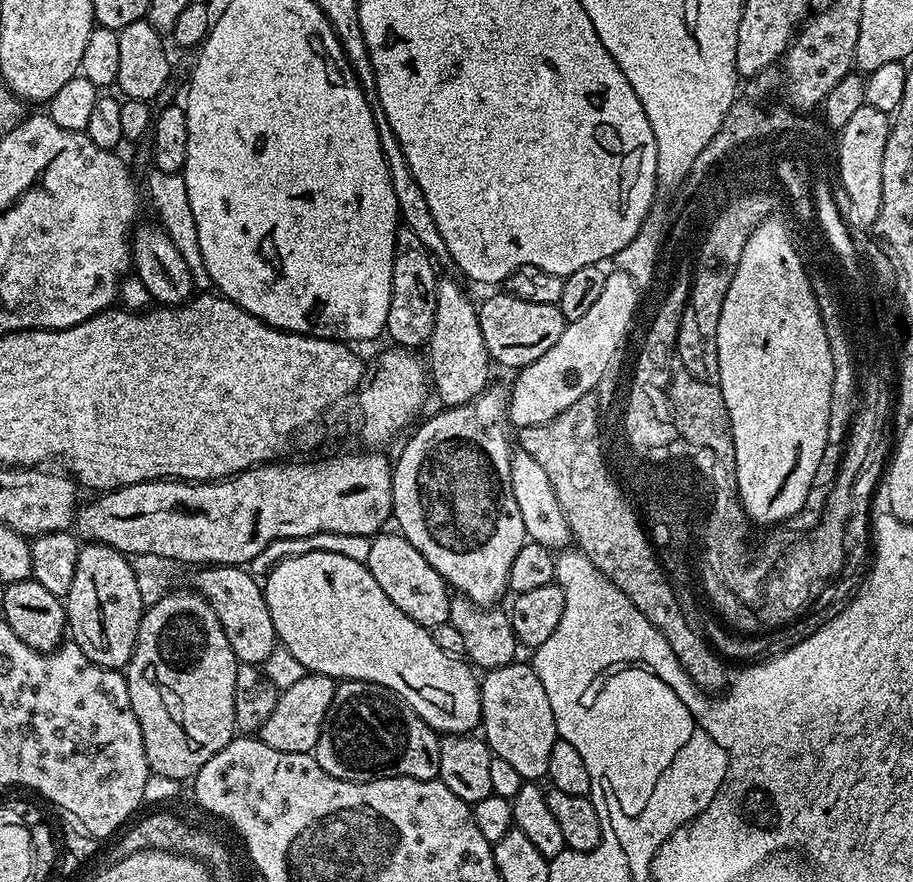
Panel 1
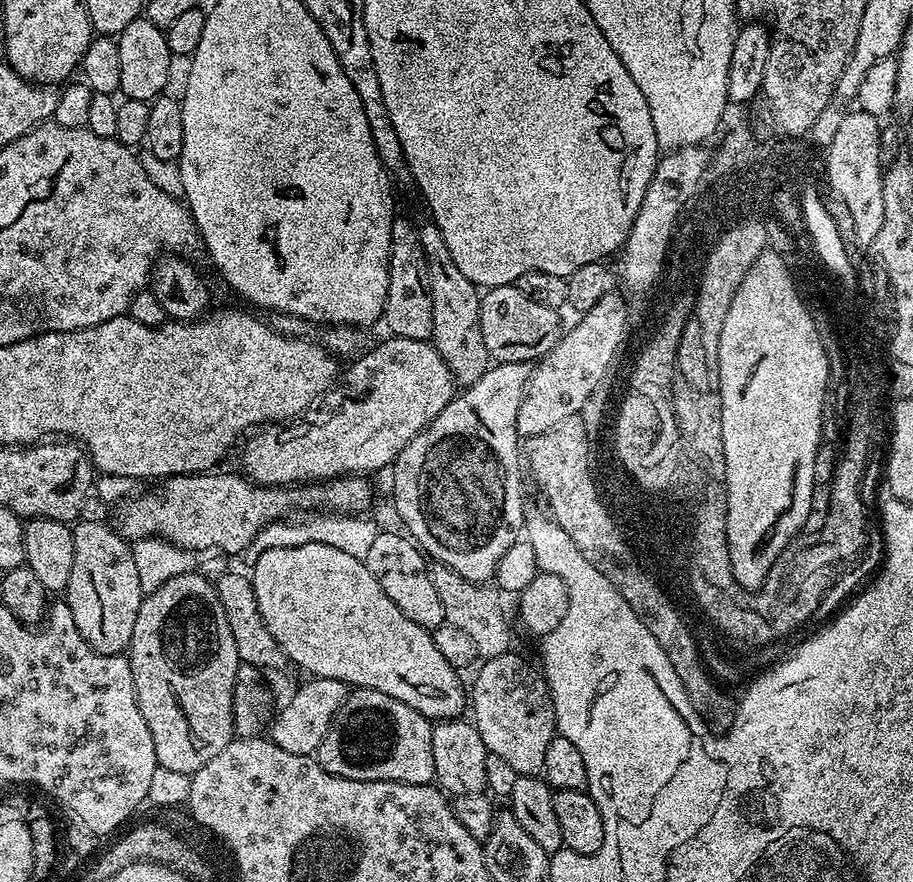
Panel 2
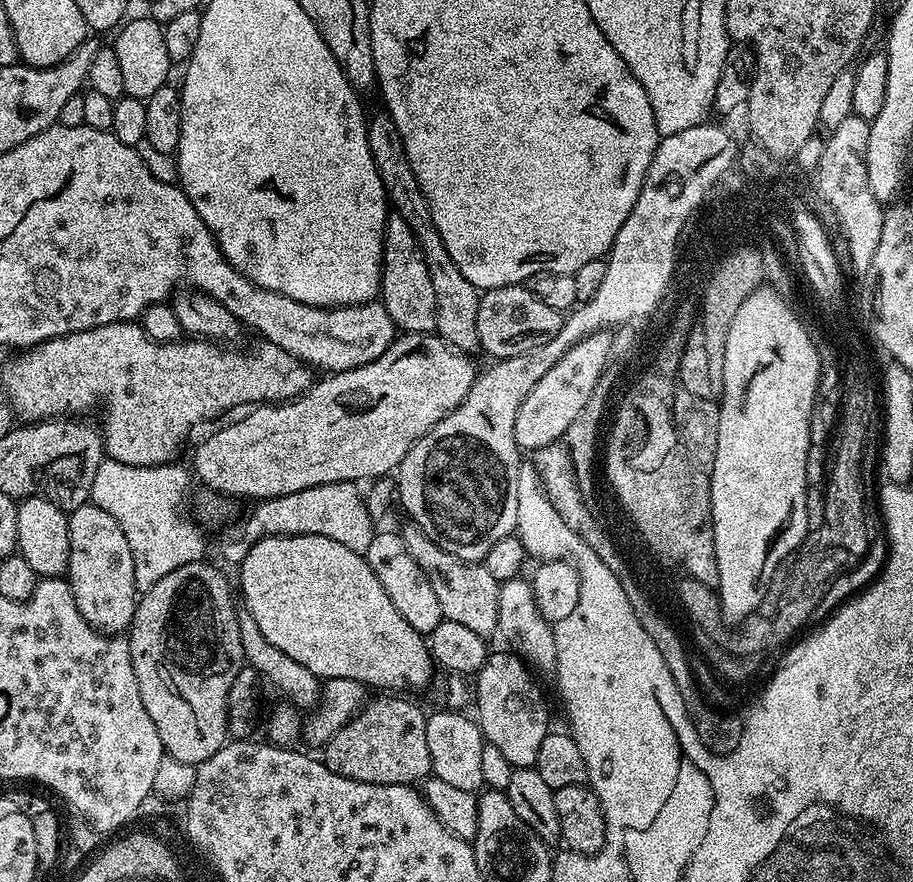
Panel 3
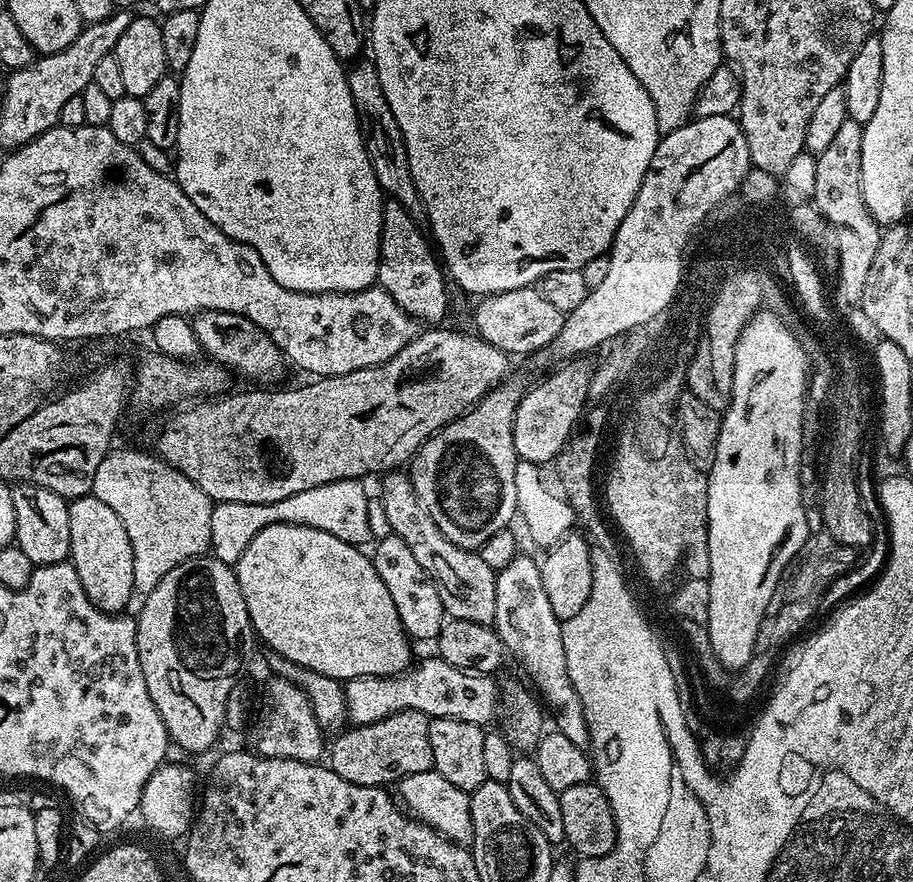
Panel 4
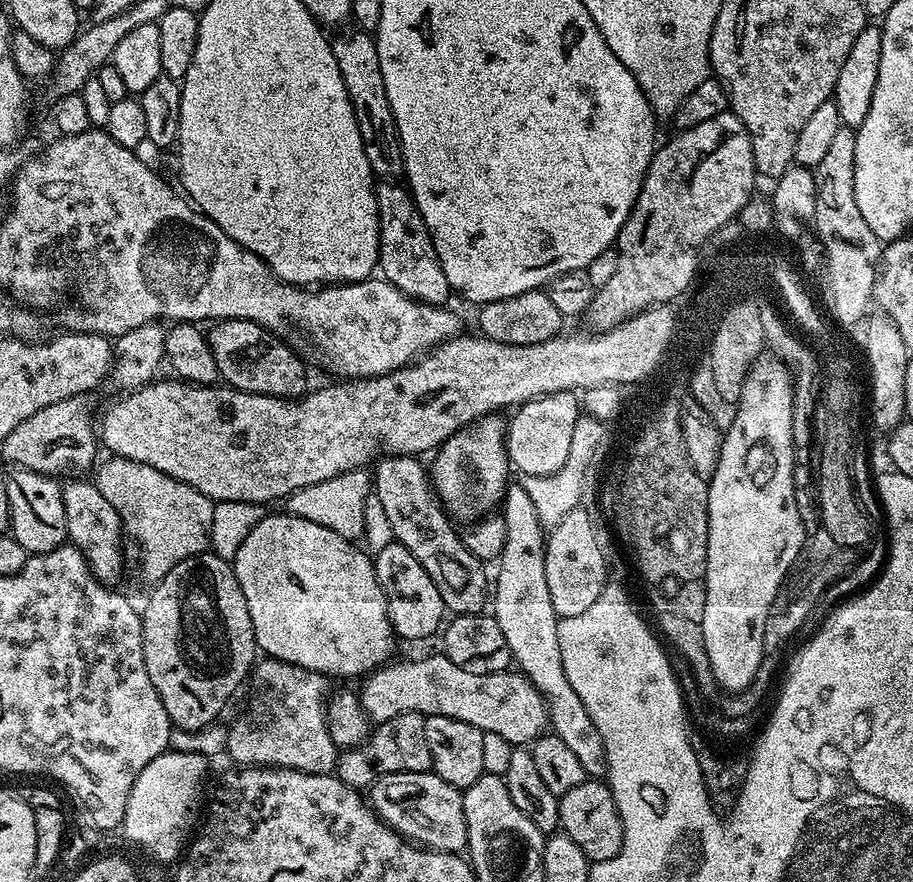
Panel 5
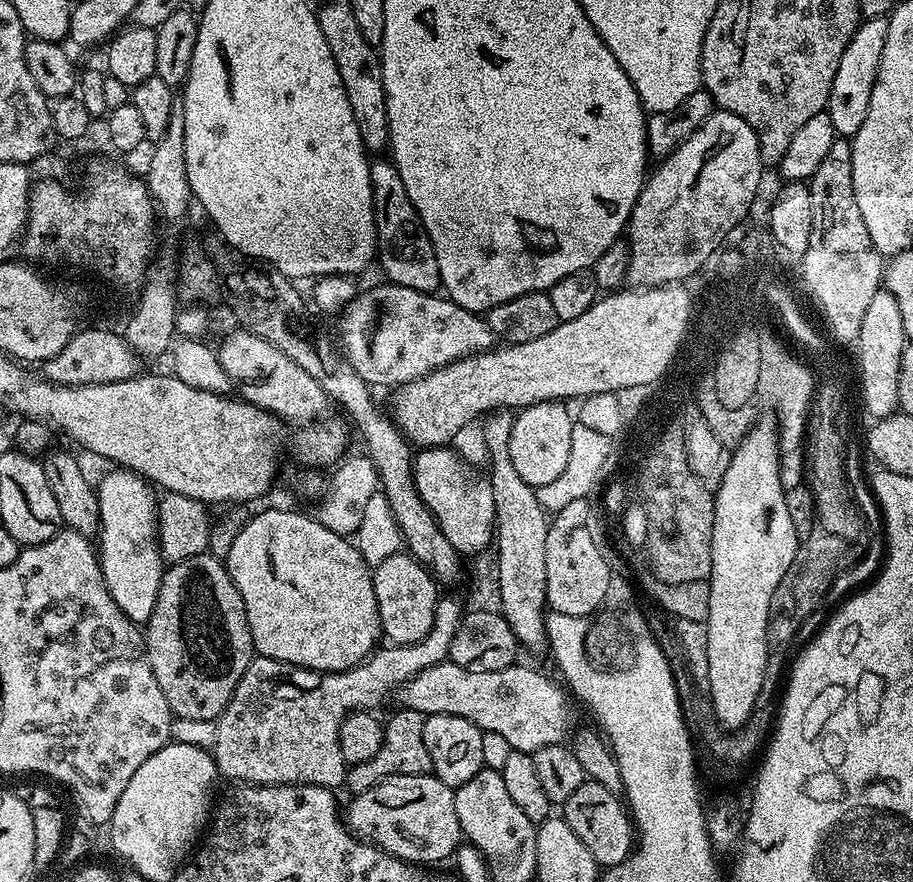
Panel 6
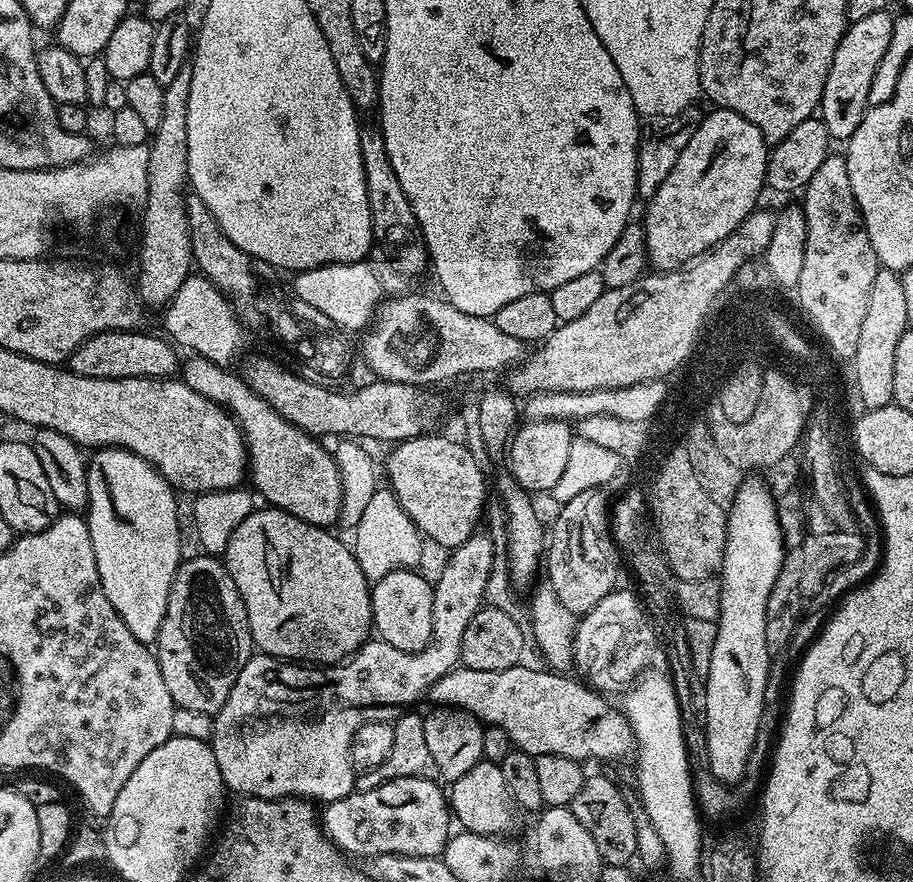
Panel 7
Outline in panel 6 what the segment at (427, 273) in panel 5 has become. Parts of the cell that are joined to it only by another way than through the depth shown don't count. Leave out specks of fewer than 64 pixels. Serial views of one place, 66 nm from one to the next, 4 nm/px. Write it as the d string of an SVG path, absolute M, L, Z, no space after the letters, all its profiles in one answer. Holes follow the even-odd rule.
M376 158L368 165L372 183L372 209L376 223L376 256L387 279L410 290L435 293L441 287L438 258L428 237L426 226L406 194L406 185L396 165L388 158ZM384 159L384 160L380 160Z

